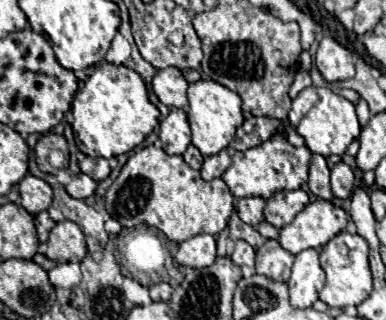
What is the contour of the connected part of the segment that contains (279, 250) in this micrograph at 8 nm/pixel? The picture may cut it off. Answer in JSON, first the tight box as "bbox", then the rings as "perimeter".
{"bbox":[256,240,294,282],"perimeter":[[[266,240],[264,246],[256,250],[256,272],[272,280],[286,282],[292,264],[294,264],[294,254],[284,250],[278,240]]]}

